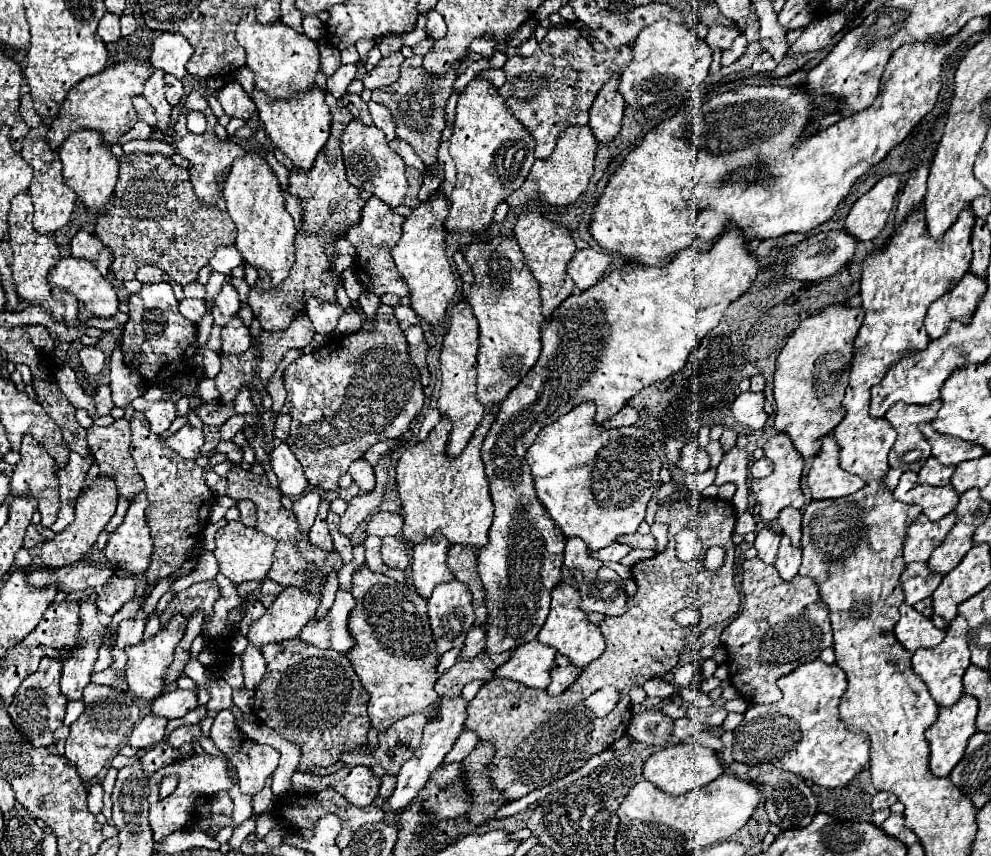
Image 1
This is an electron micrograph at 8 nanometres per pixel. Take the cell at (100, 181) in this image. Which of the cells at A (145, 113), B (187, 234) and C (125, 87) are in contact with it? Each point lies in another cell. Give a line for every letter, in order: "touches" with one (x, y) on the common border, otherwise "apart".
A: apart
B: touches (117, 180)
C: touches (87, 129)

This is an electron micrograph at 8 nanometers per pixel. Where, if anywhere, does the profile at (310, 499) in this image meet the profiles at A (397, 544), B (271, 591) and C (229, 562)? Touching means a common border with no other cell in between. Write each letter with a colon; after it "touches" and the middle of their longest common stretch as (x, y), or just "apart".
A: apart
B: apart
C: apart

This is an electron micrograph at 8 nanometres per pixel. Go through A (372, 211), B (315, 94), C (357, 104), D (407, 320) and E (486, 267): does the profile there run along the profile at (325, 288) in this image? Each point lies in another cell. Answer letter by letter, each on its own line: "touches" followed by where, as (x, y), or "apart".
A: touches (358, 220)
B: touches (326, 140)
C: touches (346, 108)
D: apart
E: apart

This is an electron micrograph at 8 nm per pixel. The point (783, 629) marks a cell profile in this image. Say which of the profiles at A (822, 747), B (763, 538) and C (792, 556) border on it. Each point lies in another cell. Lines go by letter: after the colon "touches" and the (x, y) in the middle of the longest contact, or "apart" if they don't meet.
A: touches (778, 684)
B: touches (764, 562)
C: touches (781, 577)

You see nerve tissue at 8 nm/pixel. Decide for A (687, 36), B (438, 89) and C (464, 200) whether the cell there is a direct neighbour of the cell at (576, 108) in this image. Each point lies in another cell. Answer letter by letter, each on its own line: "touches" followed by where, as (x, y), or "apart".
A: touches (630, 62)
B: apart
C: touches (520, 121)

